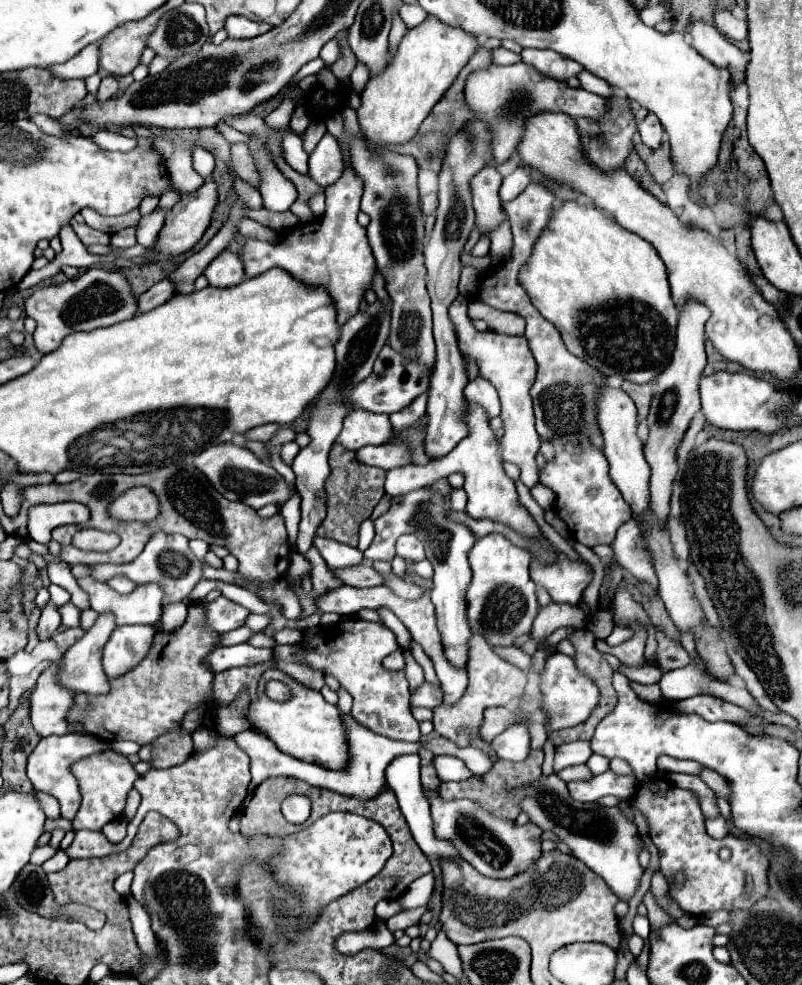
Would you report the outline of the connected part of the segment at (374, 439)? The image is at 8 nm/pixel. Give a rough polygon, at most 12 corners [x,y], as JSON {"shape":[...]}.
{"shape":[[354,410],[336,438],[348,450],[386,444],[388,414]]}

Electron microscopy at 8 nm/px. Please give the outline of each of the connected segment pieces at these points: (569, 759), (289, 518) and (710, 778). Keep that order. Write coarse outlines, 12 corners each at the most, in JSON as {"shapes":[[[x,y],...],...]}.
{"shapes":[[[588,742],[556,748],[553,770],[585,764],[592,755]],[[295,492],[280,510],[289,543],[296,544],[301,498]],[[704,768],[700,778],[716,796],[730,800],[730,784],[718,772]]]}

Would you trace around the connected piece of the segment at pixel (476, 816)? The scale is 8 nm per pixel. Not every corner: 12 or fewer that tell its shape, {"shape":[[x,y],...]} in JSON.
{"shape":[[430,800],[436,836],[482,876],[540,858],[542,830],[472,800]]}

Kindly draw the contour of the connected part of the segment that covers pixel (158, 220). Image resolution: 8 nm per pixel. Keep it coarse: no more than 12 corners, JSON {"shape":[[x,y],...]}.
{"shape":[[156,212],[140,218],[136,238],[140,244],[154,244],[164,214]]}

